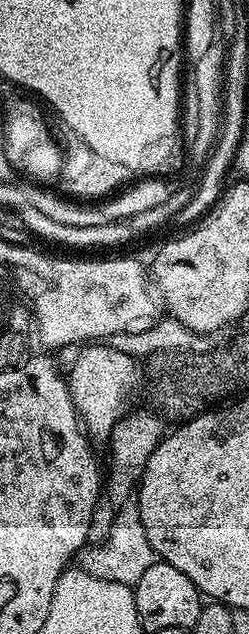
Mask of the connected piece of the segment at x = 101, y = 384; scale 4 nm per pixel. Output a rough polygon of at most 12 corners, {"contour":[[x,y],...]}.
{"contour":[[103,342],[67,374],[87,436],[108,441],[142,387],[136,357]]}

